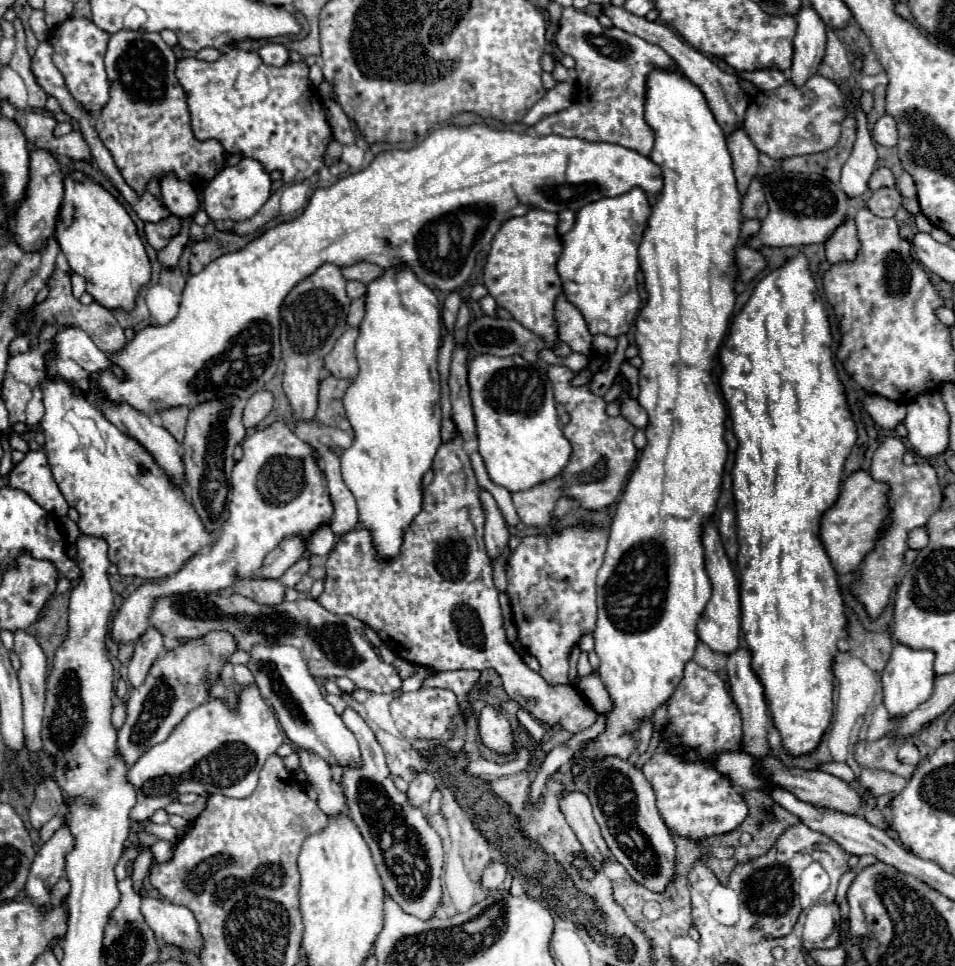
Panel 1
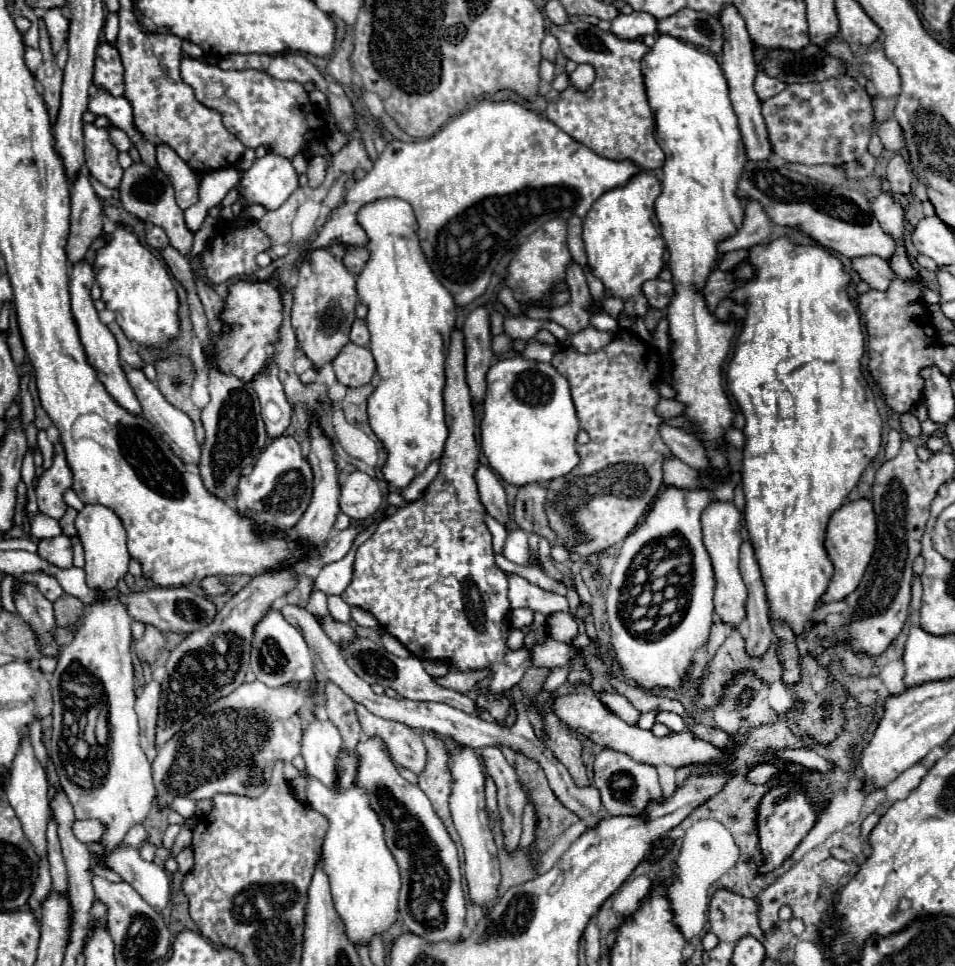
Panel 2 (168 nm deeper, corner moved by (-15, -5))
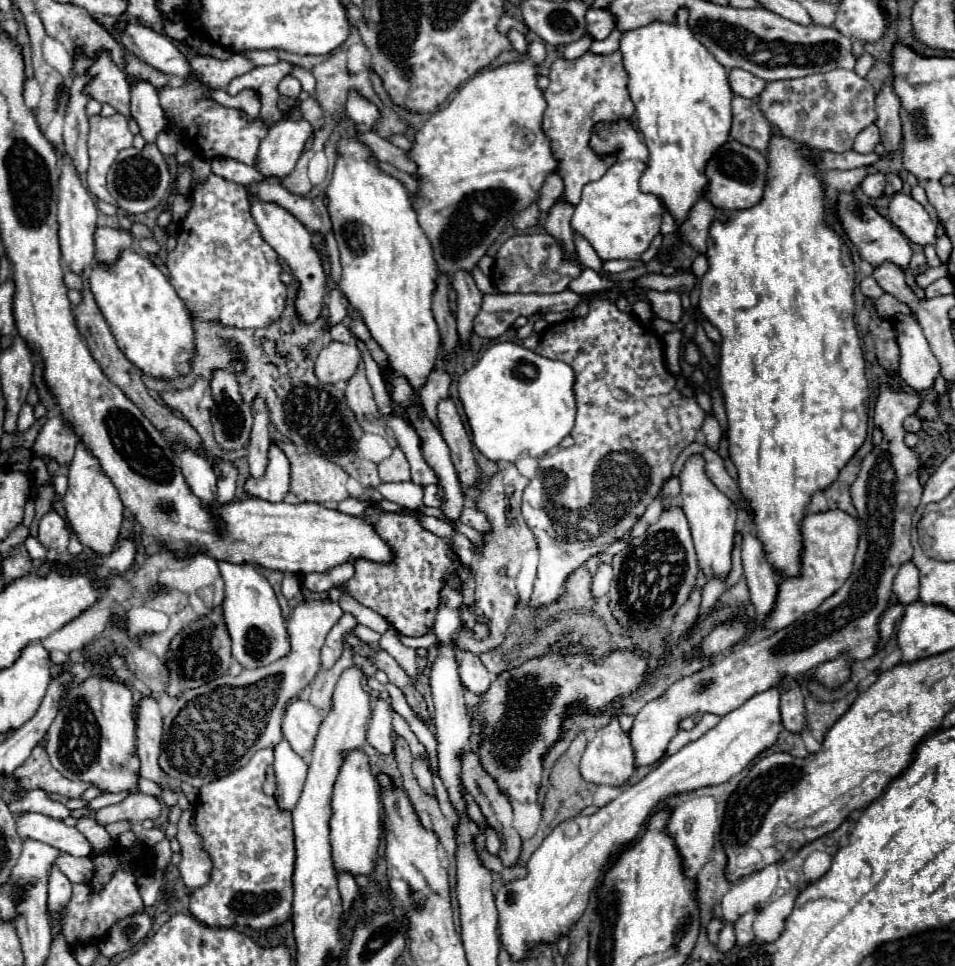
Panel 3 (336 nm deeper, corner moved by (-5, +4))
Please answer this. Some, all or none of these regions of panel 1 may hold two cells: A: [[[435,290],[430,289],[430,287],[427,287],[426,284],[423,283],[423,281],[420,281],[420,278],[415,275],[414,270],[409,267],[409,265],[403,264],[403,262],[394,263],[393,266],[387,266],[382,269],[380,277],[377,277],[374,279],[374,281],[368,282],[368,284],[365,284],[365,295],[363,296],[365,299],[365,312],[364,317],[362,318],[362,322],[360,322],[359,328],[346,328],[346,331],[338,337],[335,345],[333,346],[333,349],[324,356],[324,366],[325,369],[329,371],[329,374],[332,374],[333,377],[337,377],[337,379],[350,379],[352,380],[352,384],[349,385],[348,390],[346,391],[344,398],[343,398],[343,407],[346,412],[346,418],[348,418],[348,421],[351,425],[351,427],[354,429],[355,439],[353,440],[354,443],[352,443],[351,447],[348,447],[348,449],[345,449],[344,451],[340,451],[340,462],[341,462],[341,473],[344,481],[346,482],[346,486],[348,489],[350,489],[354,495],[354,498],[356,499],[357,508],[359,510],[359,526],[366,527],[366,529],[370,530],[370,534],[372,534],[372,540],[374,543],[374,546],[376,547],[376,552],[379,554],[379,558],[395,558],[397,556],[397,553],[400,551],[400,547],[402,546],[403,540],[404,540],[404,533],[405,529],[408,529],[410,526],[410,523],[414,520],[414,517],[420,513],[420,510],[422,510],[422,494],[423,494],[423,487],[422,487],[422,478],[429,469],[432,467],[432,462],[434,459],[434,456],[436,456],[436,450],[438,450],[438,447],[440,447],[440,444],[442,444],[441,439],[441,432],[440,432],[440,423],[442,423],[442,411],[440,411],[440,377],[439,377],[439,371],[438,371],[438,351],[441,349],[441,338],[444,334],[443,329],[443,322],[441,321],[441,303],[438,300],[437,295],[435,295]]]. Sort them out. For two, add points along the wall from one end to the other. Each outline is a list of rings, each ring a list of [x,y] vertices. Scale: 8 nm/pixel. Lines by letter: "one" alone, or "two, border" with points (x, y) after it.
A: two, border (359, 328), (354, 347), (358, 371), (353, 380)

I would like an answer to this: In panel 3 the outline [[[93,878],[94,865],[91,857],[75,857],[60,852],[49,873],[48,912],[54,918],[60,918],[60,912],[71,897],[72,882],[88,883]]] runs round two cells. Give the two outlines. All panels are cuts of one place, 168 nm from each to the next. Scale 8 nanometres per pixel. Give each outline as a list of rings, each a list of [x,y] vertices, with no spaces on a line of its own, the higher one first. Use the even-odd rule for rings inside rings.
[[[60,852],[53,866],[74,883],[88,883],[94,878],[94,865],[91,857],[75,857],[69,853]]]
[[[52,866],[48,878],[48,912],[54,918],[60,918],[64,905],[71,897],[72,881],[69,881],[57,867]]]

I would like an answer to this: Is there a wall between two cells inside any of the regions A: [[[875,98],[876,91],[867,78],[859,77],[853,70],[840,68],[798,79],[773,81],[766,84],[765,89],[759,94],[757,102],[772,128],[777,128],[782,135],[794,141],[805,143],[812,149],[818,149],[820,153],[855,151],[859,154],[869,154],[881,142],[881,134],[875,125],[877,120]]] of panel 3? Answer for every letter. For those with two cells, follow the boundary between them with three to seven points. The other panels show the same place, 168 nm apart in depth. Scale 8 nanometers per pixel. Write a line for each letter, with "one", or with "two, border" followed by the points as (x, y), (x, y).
A: two, border (874, 124), (872, 123), (867, 126), (854, 139), (851, 147), (852, 150)

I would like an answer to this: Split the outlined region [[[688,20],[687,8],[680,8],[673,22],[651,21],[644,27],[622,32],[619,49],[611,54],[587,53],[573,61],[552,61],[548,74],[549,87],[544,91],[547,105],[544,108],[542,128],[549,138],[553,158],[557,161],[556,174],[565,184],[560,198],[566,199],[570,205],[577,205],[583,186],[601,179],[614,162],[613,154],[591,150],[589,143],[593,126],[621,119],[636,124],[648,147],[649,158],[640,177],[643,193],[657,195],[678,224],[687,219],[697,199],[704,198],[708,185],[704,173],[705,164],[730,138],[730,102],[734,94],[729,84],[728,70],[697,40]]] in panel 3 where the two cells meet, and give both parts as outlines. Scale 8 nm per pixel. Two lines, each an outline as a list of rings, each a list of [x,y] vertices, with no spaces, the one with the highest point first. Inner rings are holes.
[[[680,8],[673,22],[651,21],[644,27],[622,32],[618,49],[623,59],[623,67],[627,71],[631,101],[635,105],[636,128],[642,134],[649,152],[645,171],[640,177],[641,191],[657,195],[678,224],[687,219],[689,210],[697,199],[704,198],[708,185],[704,173],[705,164],[730,138],[730,102],[734,97],[728,70],[697,40],[688,20],[687,8]]]
[[[618,50],[607,55],[583,54],[579,59],[573,61],[559,60],[561,63],[552,61],[550,66],[549,87],[544,91],[546,108],[544,108],[542,128],[549,138],[553,158],[557,161],[556,174],[561,177],[565,184],[564,191],[560,198],[566,199],[570,205],[579,203],[583,186],[590,181],[597,181],[603,177],[607,168],[614,162],[613,154],[603,154],[594,152],[589,145],[590,138],[595,124],[604,121],[617,121],[625,119],[636,122],[635,105],[631,101],[628,91],[628,75],[623,67],[621,52]]]

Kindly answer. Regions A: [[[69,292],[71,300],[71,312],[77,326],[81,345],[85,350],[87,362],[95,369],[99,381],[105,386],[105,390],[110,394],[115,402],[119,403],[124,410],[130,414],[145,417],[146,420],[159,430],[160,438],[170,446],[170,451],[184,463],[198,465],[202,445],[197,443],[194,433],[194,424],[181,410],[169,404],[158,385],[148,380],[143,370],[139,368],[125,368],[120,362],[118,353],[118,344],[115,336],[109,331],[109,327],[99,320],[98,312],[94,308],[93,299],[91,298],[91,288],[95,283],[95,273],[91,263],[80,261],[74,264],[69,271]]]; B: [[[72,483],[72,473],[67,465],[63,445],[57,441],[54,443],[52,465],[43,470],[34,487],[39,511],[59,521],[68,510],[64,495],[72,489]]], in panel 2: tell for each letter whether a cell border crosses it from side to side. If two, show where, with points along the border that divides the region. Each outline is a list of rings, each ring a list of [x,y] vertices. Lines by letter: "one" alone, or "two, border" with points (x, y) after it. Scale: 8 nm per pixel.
A: two, border (125, 368), (123, 371), (124, 376), (138, 400), (142, 409), (142, 416)
B: one

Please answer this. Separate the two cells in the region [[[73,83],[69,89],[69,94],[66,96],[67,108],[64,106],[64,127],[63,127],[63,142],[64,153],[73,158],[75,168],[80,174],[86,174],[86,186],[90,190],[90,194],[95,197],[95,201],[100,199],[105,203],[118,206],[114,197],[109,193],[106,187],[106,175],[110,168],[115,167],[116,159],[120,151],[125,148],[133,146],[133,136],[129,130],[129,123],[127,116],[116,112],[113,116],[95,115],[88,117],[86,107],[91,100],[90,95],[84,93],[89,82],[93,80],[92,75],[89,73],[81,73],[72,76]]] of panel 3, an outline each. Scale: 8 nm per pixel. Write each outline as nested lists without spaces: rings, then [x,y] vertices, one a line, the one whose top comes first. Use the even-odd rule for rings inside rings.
[[[89,73],[72,76],[73,83],[66,96],[67,108],[64,106],[63,142],[64,153],[73,158],[75,168],[80,174],[86,174],[89,166],[88,133],[90,130],[89,117],[86,107],[91,100],[90,95],[84,93],[89,82],[93,80]]]
[[[116,112],[113,116],[101,116],[95,115],[89,117],[90,130],[88,133],[88,156],[89,166],[86,172],[86,186],[90,190],[90,194],[95,197],[95,201],[100,199],[105,203],[118,206],[114,197],[109,193],[108,187],[106,187],[106,175],[110,171],[110,168],[115,167],[116,159],[120,151],[125,148],[131,148],[133,146],[133,136],[129,130],[129,123],[127,116]]]

